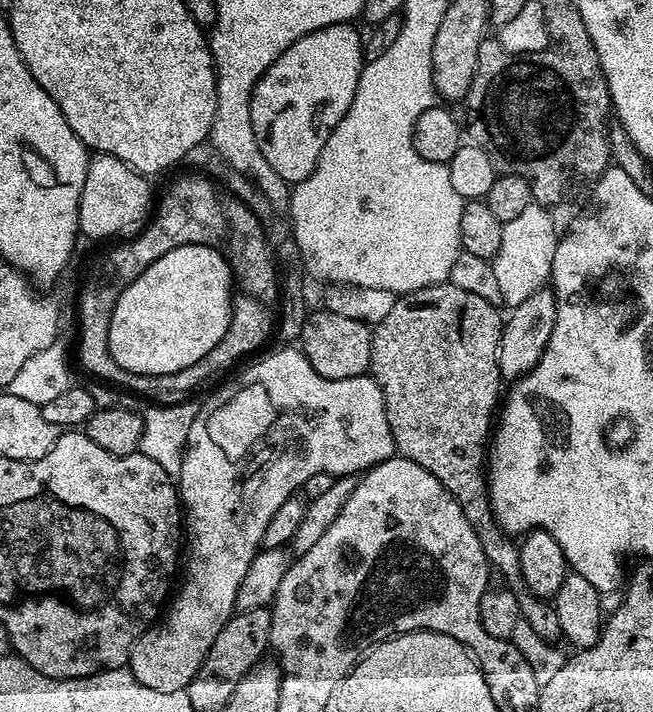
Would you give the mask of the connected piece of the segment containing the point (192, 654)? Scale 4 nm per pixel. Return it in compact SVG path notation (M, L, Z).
M280 346L276 350L277 352L272 352L269 356L262 357L257 364L252 364L249 368L242 369L233 380L226 381L217 392L210 393L208 401L203 401L200 404L198 414L194 418L194 426L190 426L188 447L184 449L182 470L178 477L178 495L182 501L183 511L187 516L186 556L188 552L188 565L185 568L183 565L182 568L184 581L180 584L180 593L177 596L175 593L171 597L158 627L149 628L148 631L136 639L127 663L127 667L134 674L134 678L138 682L142 682L142 686L150 686L150 690L162 690L162 694L174 694L187 689L188 683L191 682L194 674L200 669L200 663L206 658L210 646L214 646L214 638L218 638L222 626L226 626L226 622L237 611L236 595L238 594L238 586L242 586L242 578L246 578L246 572L250 570L250 562L256 557L257 552L260 551L264 543L266 526L270 522L270 518L274 518L274 514L280 509L284 500L289 500L291 496L297 495L298 490L303 489L304 483L314 474L325 472L334 478L342 476L355 477L357 474L367 472L375 464L380 464L383 460L389 460L394 454L390 426L386 422L386 414L384 413L382 390L371 375L365 374L354 378L342 378L341 380L322 378L318 374L318 370L314 370L310 366L310 362L305 358L304 353L295 347Z

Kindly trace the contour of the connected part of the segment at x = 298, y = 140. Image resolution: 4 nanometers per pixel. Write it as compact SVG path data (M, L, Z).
M351 23L326 26L322 30L314 30L294 46L290 46L262 74L262 78L254 86L250 102L250 122L254 126L254 134L258 146L262 150L262 158L270 162L270 170L278 174L289 186L301 184L314 170L318 162L318 154L322 154L322 146L326 146L326 138L342 122L346 110L350 110L350 102L354 102L354 94L358 90L358 78L364 69L365 41L362 34Z

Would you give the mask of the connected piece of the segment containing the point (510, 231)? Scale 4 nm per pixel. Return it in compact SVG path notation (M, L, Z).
M534 202L516 218L503 224L502 243L498 254L490 262L490 268L494 284L507 305L505 307L513 308L526 302L534 293L541 291L551 277L560 234L556 232L556 224L549 212L547 207Z

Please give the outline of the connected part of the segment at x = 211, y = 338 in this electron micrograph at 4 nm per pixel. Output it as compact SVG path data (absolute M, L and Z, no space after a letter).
M211 243L180 245L176 249L170 250L169 253L163 254L153 265L147 266L142 274L139 274L133 280L127 281L119 289L116 305L112 311L110 318L110 330L108 331L108 345L110 346L110 354L114 358L114 362L118 362L118 366L122 366L122 370L130 370L134 374L174 374L178 370L186 370L186 366L194 366L194 362L210 353L214 346L222 341L222 336L226 334L228 323L231 321L232 305L234 299L234 268L230 263L229 257L218 250L219 247L213 246Z

